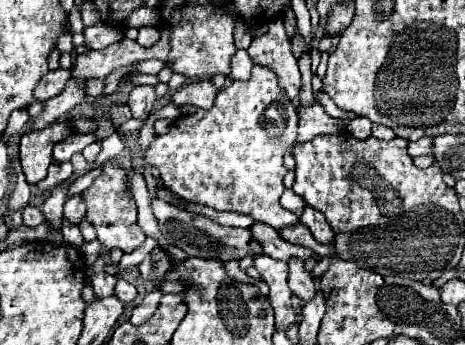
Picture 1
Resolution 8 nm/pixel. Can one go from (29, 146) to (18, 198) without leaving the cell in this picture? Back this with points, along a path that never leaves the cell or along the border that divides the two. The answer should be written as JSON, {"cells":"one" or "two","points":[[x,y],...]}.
{"cells":"two","points":[[18,161],[21,163],[21,168],[23,174],[25,175],[26,181],[28,182],[28,185],[31,185],[33,188]]}

